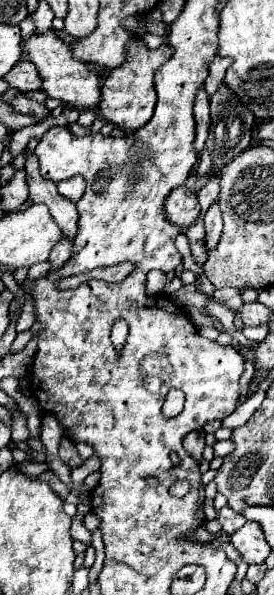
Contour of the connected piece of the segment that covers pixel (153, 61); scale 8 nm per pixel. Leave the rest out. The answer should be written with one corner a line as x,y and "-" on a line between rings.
134,39
126,47
128,55
126,61
112,69
110,75
102,83
102,115
106,121
126,129
128,133
144,127
156,105
156,91
154,91
154,73
156,69
172,57
172,47
162,43
158,49
148,49
142,39

